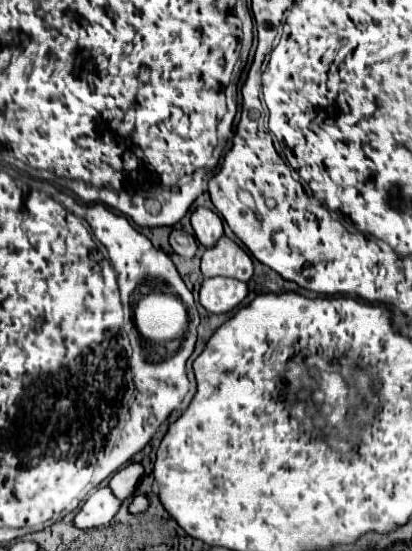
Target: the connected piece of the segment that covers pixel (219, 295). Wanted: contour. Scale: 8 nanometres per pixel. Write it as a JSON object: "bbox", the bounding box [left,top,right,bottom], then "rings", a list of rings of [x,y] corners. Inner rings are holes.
{"bbox":[201,277,249,313],"rings":[[[211,277],[205,279],[201,285],[201,305],[209,313],[229,313],[233,311],[245,297],[249,289],[247,283],[237,281],[237,279],[227,279],[227,277]]]}

